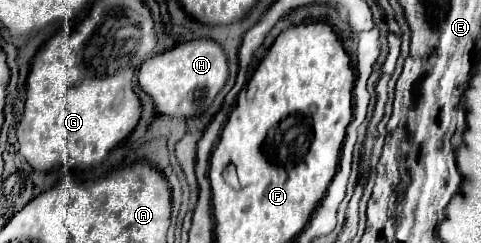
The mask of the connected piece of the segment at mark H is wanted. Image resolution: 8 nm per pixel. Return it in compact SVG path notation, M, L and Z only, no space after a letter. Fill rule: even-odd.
M191 40L147 58L139 70L139 86L153 98L159 114L189 118L205 112L227 82L227 54L215 40Z

